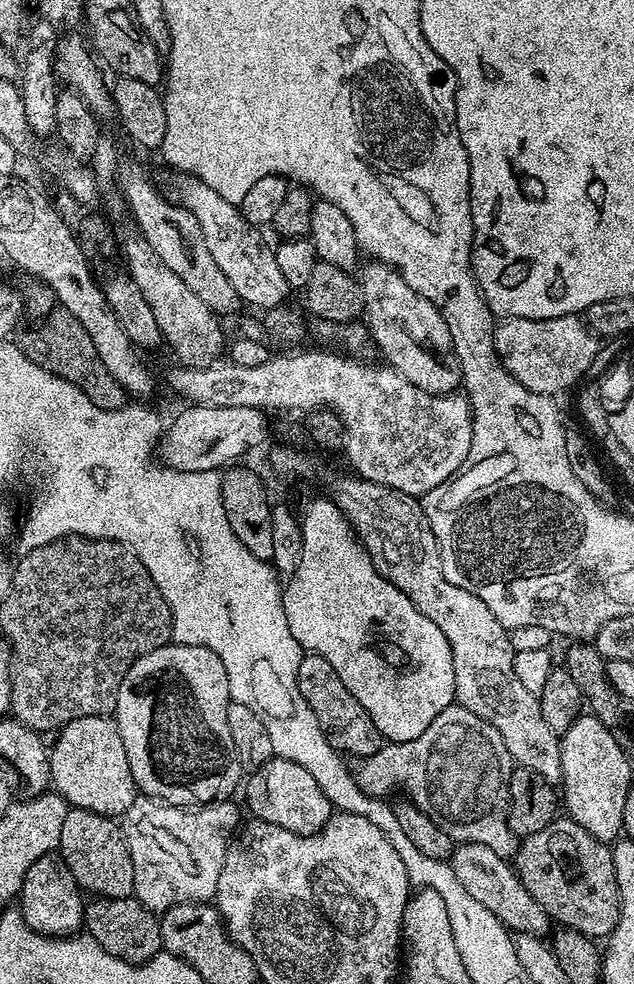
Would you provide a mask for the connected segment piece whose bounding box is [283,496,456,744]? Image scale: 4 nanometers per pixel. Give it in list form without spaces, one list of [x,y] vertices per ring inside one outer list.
[[[316,496],[306,501],[304,516],[302,512],[299,521],[302,550],[298,566],[283,585],[284,613],[290,634],[294,634],[305,653],[326,658],[326,662],[334,666],[334,674],[342,678],[342,686],[362,702],[362,710],[370,714],[385,741],[397,744],[418,738],[456,698],[454,658],[446,634],[442,634],[398,586],[378,574],[374,562],[357,542],[347,518],[331,498],[323,500]]]

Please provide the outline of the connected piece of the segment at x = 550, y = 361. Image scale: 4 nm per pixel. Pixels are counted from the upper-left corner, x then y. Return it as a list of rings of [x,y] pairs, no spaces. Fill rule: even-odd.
[[[579,315],[559,316],[549,320],[504,318],[495,325],[496,353],[510,375],[526,390],[555,397],[584,376],[584,371],[596,360],[597,337]]]

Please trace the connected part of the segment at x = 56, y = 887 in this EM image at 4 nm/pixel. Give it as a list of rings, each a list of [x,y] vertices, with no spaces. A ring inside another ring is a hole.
[[[49,854],[38,858],[38,862],[26,870],[24,885],[20,887],[18,897],[18,911],[30,930],[43,936],[79,933],[84,922],[85,903],[74,874],[70,874],[70,866],[66,866],[60,855]]]

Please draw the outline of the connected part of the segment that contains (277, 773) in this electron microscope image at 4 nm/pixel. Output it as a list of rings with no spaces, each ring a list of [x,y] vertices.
[[[273,756],[249,776],[252,777],[249,780],[247,777],[242,793],[248,799],[248,808],[255,819],[282,826],[282,830],[290,830],[290,834],[309,836],[322,830],[322,826],[334,814],[332,804],[326,794],[322,794],[322,786],[318,786],[318,782],[314,782],[313,776],[307,770],[302,770],[298,762]]]

